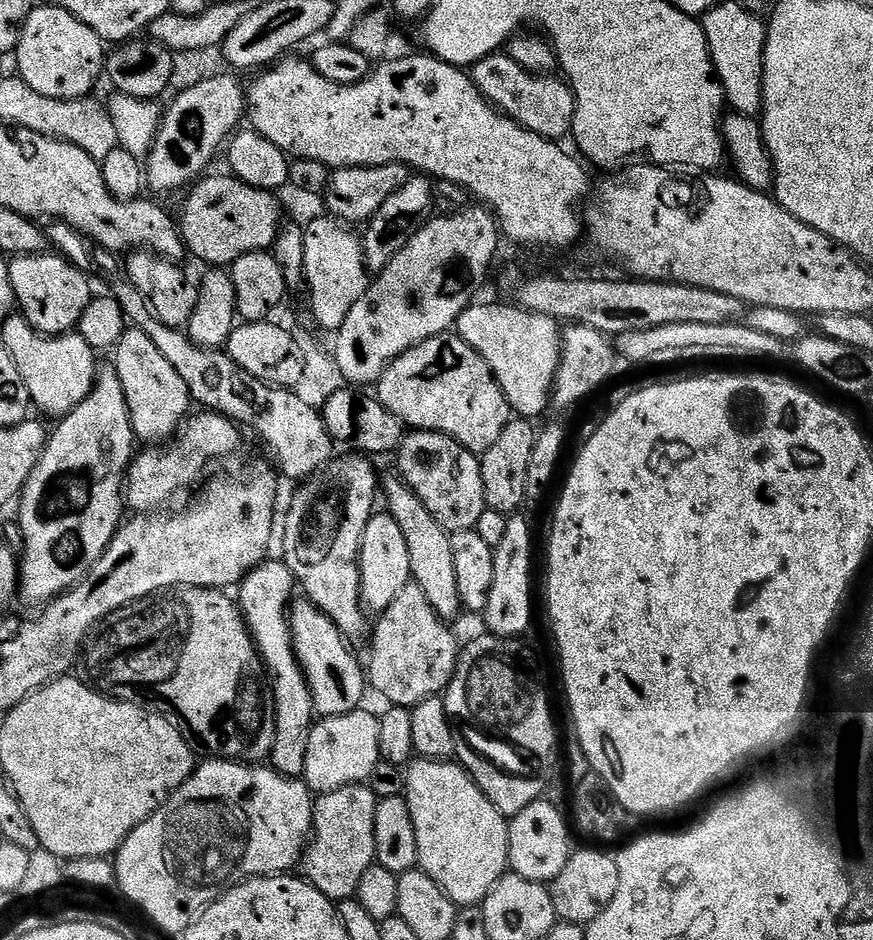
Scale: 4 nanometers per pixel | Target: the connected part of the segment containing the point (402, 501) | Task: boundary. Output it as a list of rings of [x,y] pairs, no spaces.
[[[399,478],[383,481],[382,496],[388,499],[386,511],[402,526],[402,534],[406,534],[406,544],[410,546],[410,566],[412,567],[412,580],[426,594],[430,606],[438,613],[441,620],[452,622],[459,612],[462,612],[460,595],[458,594],[458,574],[454,572],[454,550],[452,549],[452,536],[422,506],[418,494],[410,490],[407,484]]]

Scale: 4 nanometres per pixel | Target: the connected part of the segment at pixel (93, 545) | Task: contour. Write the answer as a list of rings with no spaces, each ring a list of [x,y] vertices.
[[[112,366],[101,367],[97,371],[96,384],[92,388],[92,393],[81,404],[74,406],[74,410],[57,424],[60,425],[56,429],[54,427],[51,429],[48,445],[44,448],[44,453],[40,455],[40,460],[34,466],[30,478],[24,483],[23,492],[18,497],[18,505],[20,504],[18,523],[24,535],[24,550],[22,559],[18,564],[18,596],[19,599],[24,599],[28,604],[40,604],[39,606],[47,606],[53,600],[59,600],[65,592],[69,592],[81,580],[85,579],[88,573],[92,571],[92,567],[100,561],[102,554],[108,549],[116,533],[119,532],[120,525],[125,519],[124,512],[126,513],[126,477],[134,459],[134,453],[138,448],[138,441],[130,422],[130,410],[126,406],[126,394],[122,390],[122,378],[118,378],[116,369]]]

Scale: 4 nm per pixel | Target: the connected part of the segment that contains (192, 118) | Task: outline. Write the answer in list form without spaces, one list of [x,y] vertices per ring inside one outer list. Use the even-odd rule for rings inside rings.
[[[208,76],[178,93],[176,101],[163,109],[160,129],[146,157],[147,187],[156,192],[176,192],[201,179],[209,171],[208,163],[219,152],[221,155],[245,116],[246,88],[236,76]]]

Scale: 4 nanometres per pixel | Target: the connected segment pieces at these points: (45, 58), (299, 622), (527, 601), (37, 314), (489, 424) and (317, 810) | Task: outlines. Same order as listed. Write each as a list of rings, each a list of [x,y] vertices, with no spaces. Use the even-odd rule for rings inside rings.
[[[44,2],[41,8],[33,7],[26,18],[14,59],[15,71],[30,90],[38,90],[46,98],[82,100],[93,95],[92,87],[105,75],[106,41],[94,34],[86,22],[74,18],[74,14]]]
[[[300,598],[291,605],[290,623],[292,625],[292,648],[304,677],[308,679],[308,689],[312,692],[312,706],[317,717],[341,716],[357,711],[361,707],[360,699],[366,692],[366,672],[356,661],[354,653],[348,649],[345,633],[317,608],[311,600]]]
[[[512,514],[506,522],[506,535],[494,546],[494,586],[482,620],[494,636],[520,638],[532,624],[532,528],[524,514]]]
[[[41,254],[39,256],[18,256],[10,263],[10,282],[14,282],[14,294],[19,311],[37,330],[45,336],[62,336],[73,331],[79,325],[82,314],[86,314],[86,306],[90,306],[94,289],[85,273],[75,268],[69,260],[59,254]]]
[[[455,334],[435,336],[410,350],[406,350],[397,360],[388,365],[378,381],[380,405],[393,412],[401,422],[412,430],[441,432],[453,436],[460,445],[477,454],[494,446],[498,434],[506,430],[508,421],[513,419],[512,408],[506,402],[490,366],[464,339]]]
[[[367,783],[351,784],[342,790],[325,792],[315,797],[310,847],[302,857],[302,876],[308,883],[322,890],[322,894],[326,894],[326,898],[333,902],[353,899],[358,890],[358,882],[362,882],[362,874],[366,874],[366,870],[370,870],[370,866],[376,863],[374,814],[377,803],[378,798]]]

